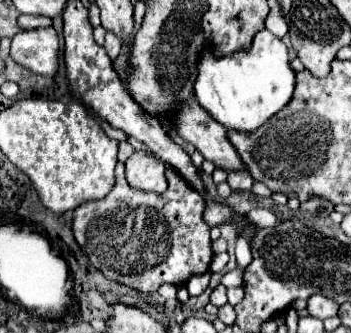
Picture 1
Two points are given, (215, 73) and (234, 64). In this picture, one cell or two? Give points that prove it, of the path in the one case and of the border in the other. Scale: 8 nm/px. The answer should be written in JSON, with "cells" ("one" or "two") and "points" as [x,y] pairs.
{"cells":"one","points":[[224,71]]}

